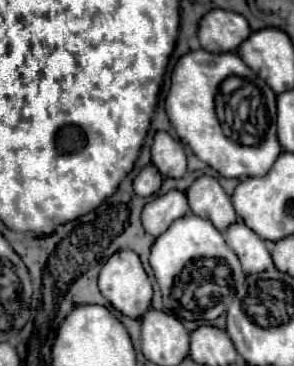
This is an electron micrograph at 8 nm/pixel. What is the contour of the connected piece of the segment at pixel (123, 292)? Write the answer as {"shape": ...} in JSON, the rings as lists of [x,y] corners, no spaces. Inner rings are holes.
{"shape":[[[118,250],[106,260],[106,264],[102,266],[100,278],[98,278],[98,286],[100,286],[100,292],[110,300],[110,304],[124,316],[140,318],[142,312],[146,312],[150,308],[152,284],[150,284],[148,274],[142,268],[138,254],[132,250]]]}

